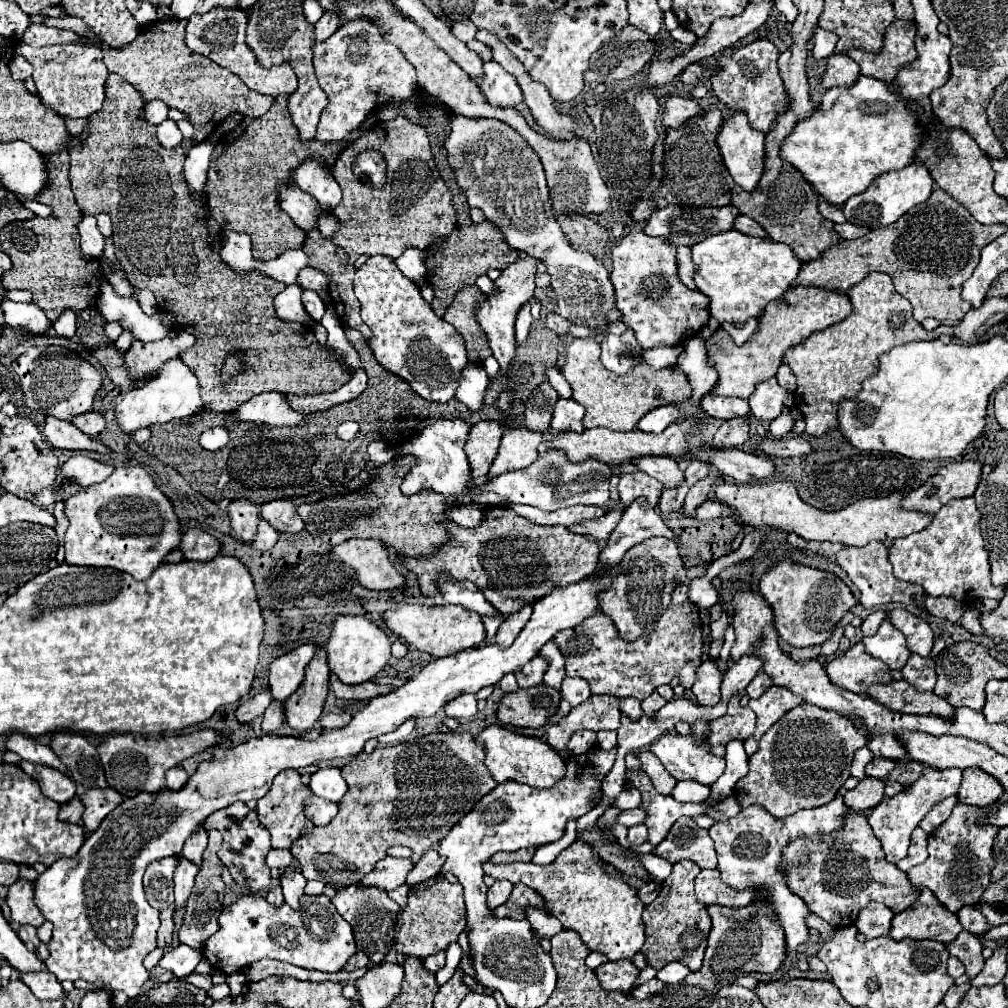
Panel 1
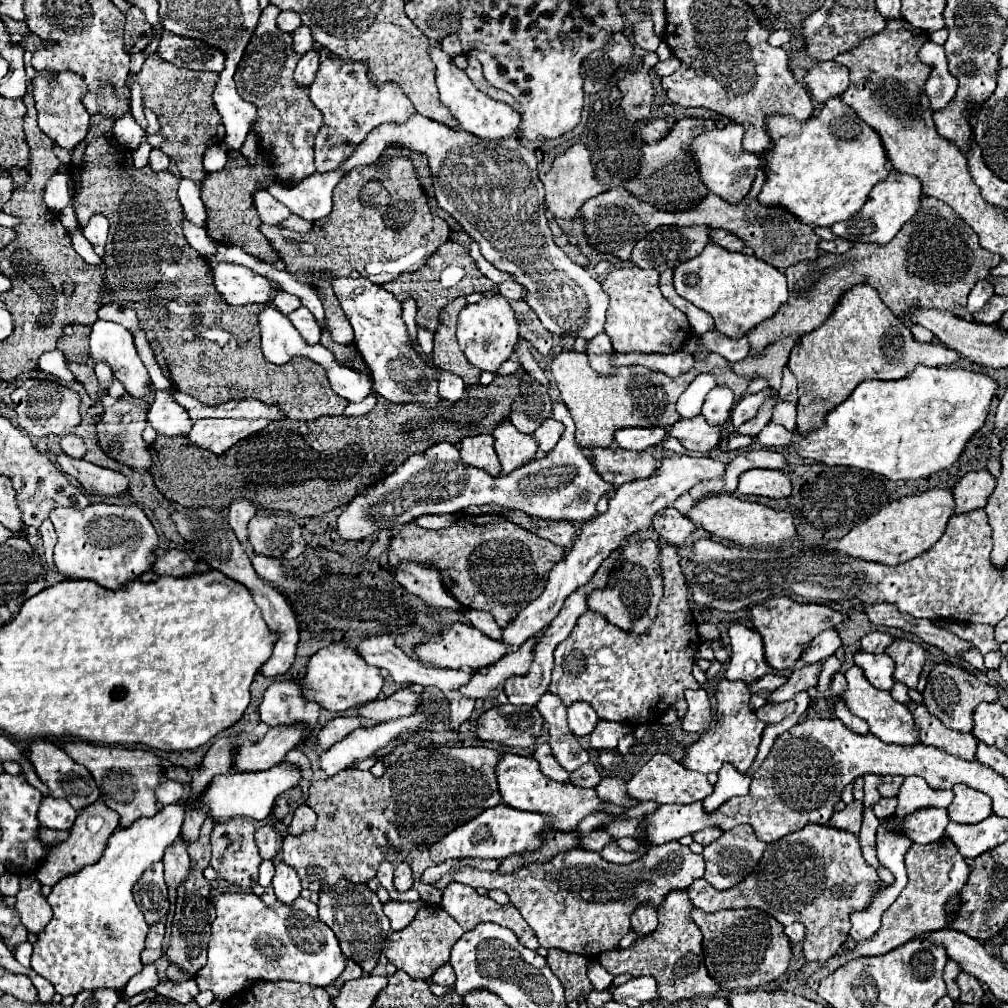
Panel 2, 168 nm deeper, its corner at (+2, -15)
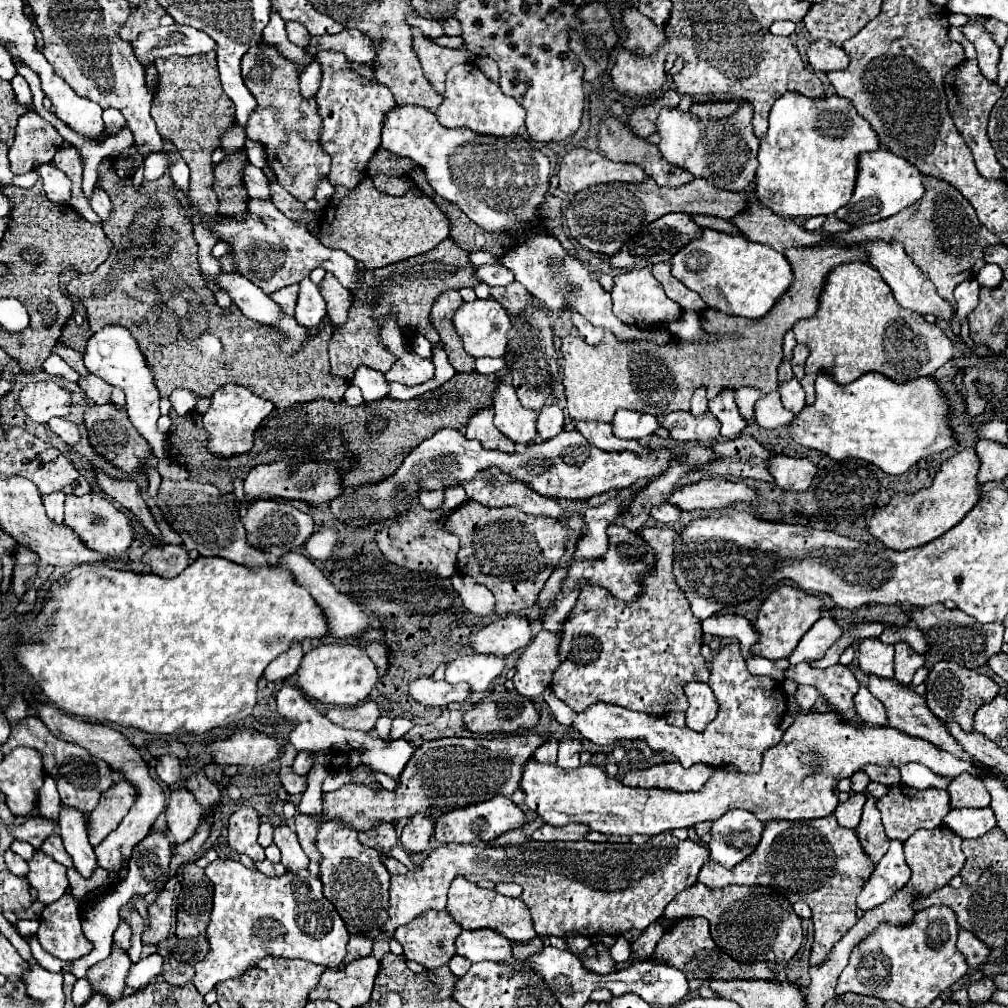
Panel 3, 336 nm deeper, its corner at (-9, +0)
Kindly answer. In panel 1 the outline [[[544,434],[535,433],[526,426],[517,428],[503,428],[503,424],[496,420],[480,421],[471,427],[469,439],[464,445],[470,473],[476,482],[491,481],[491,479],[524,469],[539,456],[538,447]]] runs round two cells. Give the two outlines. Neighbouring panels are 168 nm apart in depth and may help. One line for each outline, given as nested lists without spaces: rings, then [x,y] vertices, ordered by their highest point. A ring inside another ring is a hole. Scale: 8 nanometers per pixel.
[[[496,420],[480,421],[471,427],[464,451],[474,481],[484,481],[496,459],[502,436],[503,424]]]
[[[526,426],[505,428],[496,459],[484,481],[491,481],[504,473],[519,471],[532,465],[539,456],[538,447],[542,437],[544,434],[535,433]]]

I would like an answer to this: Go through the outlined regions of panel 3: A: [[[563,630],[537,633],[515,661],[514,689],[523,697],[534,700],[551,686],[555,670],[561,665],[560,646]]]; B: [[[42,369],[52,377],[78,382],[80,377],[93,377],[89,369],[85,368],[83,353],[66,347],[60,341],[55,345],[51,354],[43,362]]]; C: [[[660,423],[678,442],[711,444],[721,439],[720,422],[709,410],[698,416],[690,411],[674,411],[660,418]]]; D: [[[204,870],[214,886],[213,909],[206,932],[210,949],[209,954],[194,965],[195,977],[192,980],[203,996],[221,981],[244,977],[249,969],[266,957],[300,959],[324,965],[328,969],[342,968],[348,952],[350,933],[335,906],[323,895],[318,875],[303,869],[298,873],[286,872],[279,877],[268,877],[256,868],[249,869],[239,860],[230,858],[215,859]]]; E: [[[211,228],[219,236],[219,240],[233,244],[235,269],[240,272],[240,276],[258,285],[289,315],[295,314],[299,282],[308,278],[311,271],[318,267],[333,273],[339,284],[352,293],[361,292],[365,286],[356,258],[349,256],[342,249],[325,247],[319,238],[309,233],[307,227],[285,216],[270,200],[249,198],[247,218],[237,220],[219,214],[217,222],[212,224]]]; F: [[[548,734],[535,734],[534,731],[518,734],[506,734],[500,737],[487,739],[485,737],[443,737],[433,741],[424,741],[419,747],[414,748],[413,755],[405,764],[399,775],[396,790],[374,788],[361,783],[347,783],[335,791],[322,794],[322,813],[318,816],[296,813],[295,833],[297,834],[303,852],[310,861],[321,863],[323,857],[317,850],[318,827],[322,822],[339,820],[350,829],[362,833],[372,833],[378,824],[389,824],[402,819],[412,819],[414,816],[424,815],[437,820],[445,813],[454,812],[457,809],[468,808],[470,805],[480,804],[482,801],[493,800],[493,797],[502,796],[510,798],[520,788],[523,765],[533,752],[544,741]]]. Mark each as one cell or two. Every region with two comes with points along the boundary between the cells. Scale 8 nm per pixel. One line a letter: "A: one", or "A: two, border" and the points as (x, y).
A: one
B: two, border (52, 352), (58, 354), (81, 376)
C: one
D: one
E: two, border (297, 284), (293, 283), (283, 286), (270, 295)
F: one

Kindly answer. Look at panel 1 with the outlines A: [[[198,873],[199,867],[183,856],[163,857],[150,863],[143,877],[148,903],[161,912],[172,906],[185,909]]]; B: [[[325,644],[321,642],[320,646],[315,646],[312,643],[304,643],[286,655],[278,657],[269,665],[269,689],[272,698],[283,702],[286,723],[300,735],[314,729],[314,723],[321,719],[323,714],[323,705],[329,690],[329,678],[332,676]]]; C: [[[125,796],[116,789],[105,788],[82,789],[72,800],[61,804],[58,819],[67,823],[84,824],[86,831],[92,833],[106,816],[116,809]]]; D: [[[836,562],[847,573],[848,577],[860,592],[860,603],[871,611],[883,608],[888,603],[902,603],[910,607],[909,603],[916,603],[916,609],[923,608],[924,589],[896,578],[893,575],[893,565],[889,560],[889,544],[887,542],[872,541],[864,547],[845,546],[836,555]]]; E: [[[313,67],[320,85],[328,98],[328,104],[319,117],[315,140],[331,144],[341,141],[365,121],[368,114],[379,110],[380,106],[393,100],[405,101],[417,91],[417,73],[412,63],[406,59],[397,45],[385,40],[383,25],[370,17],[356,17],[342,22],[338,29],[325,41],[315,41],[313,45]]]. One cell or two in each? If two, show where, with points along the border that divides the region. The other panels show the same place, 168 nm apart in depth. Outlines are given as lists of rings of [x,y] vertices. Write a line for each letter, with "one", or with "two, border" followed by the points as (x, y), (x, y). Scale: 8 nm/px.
A: two, border (179, 858), (172, 874), (172, 891), (174, 893), (175, 905)
B: two, border (317, 646), (313, 656), (307, 662), (302, 682), (283, 702)
C: two, border (79, 793), (79, 798), (84, 805), (81, 815), (82, 821)
D: one
E: one

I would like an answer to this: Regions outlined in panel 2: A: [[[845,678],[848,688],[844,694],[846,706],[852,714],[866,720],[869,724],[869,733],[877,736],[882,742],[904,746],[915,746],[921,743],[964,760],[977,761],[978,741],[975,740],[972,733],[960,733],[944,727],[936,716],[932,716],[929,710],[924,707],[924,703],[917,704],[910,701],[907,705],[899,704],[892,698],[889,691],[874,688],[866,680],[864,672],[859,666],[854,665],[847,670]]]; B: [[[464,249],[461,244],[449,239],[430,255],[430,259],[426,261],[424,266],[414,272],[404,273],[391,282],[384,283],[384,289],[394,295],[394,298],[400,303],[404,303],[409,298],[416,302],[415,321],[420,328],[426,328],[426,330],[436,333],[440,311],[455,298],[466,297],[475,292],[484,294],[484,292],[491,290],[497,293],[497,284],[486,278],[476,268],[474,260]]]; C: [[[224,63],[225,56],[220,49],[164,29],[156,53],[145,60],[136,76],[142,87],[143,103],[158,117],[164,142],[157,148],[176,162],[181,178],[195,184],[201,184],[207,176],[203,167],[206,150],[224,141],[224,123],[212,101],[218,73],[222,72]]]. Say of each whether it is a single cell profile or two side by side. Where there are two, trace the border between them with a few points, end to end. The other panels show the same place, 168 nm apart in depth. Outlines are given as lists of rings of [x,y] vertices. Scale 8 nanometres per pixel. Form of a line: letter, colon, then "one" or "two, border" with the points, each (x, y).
A: two, border (907, 705), (906, 707), (913, 718), (921, 742)
B: one
C: two, border (155, 54), (161, 59), (181, 67), (217, 73)

